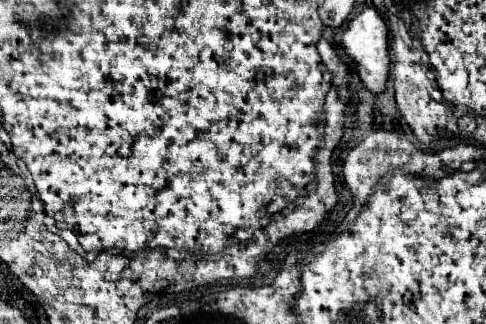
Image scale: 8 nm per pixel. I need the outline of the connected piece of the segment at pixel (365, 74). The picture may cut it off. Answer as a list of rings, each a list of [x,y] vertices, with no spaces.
[[[363,8],[363,12],[359,12],[347,24],[347,28],[341,36],[341,48],[343,48],[345,56],[357,68],[357,74],[363,80],[363,84],[375,94],[381,92],[385,88],[387,76],[389,76],[389,50],[387,50],[389,46],[387,46],[387,26],[373,8]]]

